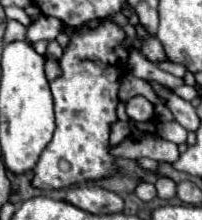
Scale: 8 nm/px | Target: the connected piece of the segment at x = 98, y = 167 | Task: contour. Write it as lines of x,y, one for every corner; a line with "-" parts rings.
103,21
95,29
67,27
65,33
71,37
71,43
59,61
63,73
51,81
57,129
35,165
33,179
33,185
45,191
115,173
113,157
109,155
109,125
117,119
115,107
119,103
119,75
127,69
125,65
129,59
129,53
123,47
125,33
111,21

